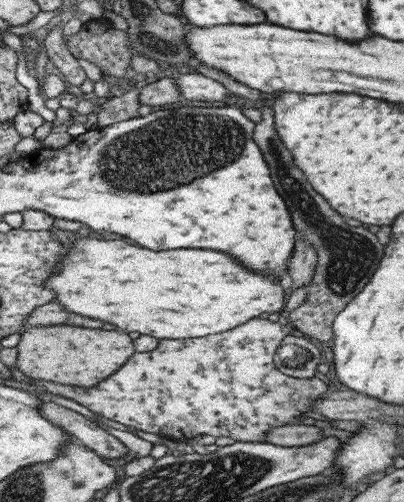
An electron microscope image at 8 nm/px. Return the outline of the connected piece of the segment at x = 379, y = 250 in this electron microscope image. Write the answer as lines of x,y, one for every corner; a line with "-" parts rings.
271,107
260,109
260,120
254,124
252,136
253,142
259,146
259,150
263,154
263,160
265,160
265,164
269,168
269,176
273,180
273,188
281,196
283,204
287,206
287,212
289,212
289,218
291,218
291,224
293,224
293,230
295,230
295,238
297,240
299,238
305,240
315,250
317,258
304,302
289,315
290,327
298,331
300,330
305,336
311,338
312,341
317,341
323,345
323,343
333,339
332,321
336,318
337,313
341,313
345,305
365,286
369,276
373,274
373,270
377,268
377,264
379,264
379,260
383,256
383,244
379,244
377,237
367,231
366,226
353,227
345,224
343,218
337,216
335,212
331,212
331,208
325,204
325,200
321,200
311,190
311,186
307,186
307,180
303,178
303,174
291,162
289,150
281,144
281,140
277,140
278,136
273,128

